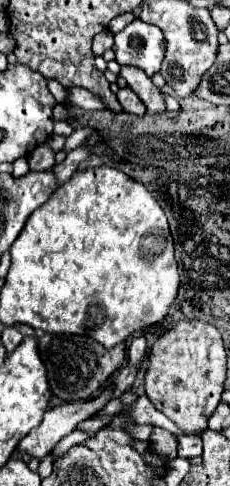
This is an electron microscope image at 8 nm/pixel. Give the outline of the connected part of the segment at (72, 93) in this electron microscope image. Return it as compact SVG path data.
M67 88L67 100L79 108L85 110L99 110L103 108L101 100L97 100L97 96L93 96L89 90L85 88Z

